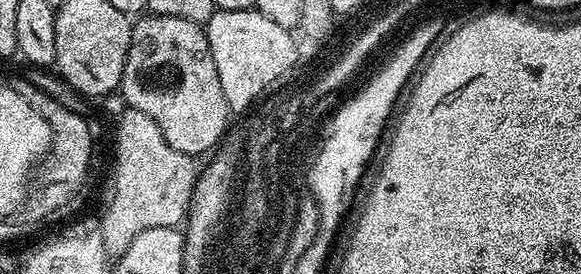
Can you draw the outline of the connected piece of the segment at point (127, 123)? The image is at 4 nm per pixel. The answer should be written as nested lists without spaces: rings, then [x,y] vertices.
[[[129,108],[119,115],[117,122],[120,123],[116,126],[116,155],[112,162],[110,158],[112,187],[98,221],[104,247],[119,256],[146,228],[179,227],[185,221],[198,166],[192,163],[195,162],[193,155],[178,152],[166,144],[158,124],[150,120],[146,112]]]

